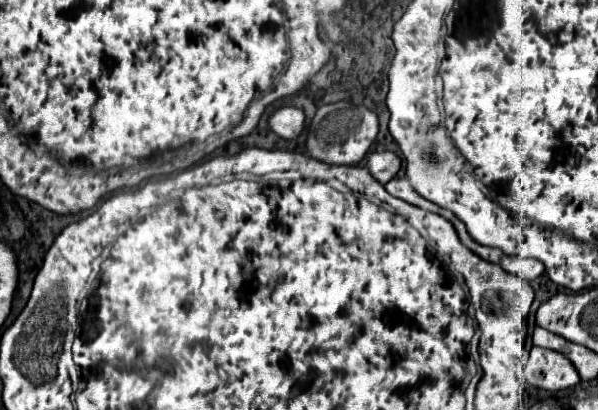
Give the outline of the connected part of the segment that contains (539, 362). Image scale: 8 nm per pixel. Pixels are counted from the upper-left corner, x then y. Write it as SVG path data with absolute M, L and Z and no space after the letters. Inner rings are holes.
M539 346L531 348L531 356L525 364L525 378L529 384L551 392L571 388L579 382L575 366L563 354Z

